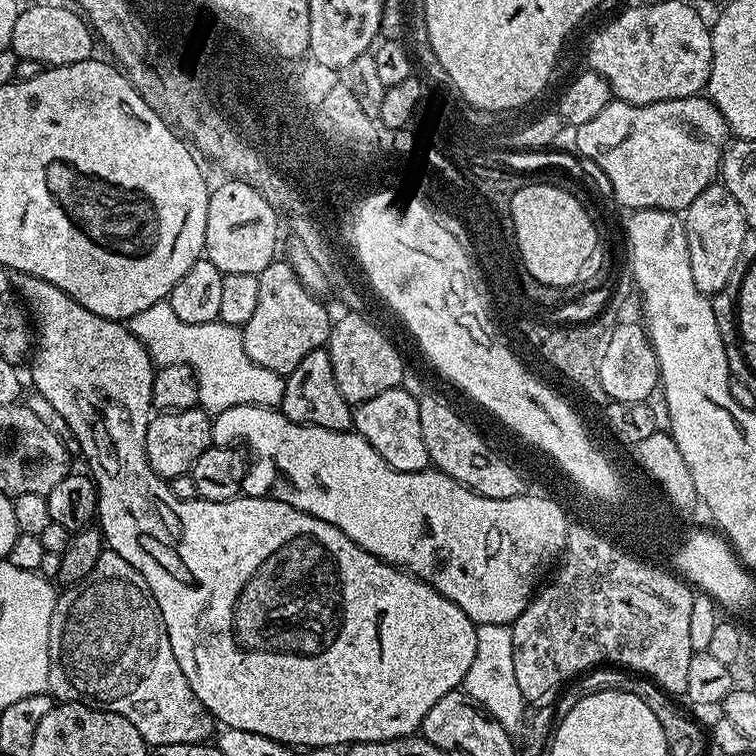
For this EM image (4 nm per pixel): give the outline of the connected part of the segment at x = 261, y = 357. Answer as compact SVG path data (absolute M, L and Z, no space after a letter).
M277 258L258 276L258 307L250 322L242 325L246 354L258 366L266 366L266 370L274 370L279 376L287 378L314 350L325 347L328 335L332 333L333 317L328 317L319 295L313 294L302 286L298 274L292 269L287 259Z

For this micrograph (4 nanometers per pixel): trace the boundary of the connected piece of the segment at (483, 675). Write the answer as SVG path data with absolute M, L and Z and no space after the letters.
M506 624L476 625L478 650L474 654L474 663L466 670L462 690L476 704L484 707L501 726L516 730L526 720L526 705L522 698L522 690L518 690L518 681L514 674L514 646L512 645L512 629Z

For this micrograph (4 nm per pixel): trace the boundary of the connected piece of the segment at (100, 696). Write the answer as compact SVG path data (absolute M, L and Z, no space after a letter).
M105 550L84 580L75 586L65 587L63 591L57 595L54 614L50 618L48 692L60 702L90 704L103 708L105 712L118 713L134 722L138 734L142 734L152 748L207 741L214 732L212 715L202 702L198 702L194 690L190 690L190 682L186 682L186 674L182 674L182 666L178 666L178 658L174 658L170 634L166 634L162 614L142 574L138 574L126 558Z

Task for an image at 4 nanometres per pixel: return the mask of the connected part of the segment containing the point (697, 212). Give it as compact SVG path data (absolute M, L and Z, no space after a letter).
M713 183L694 198L684 211L684 228L687 230L687 248L690 250L690 268L694 284L701 293L713 296L729 287L734 266L741 253L742 241L747 232L745 214L721 183Z

